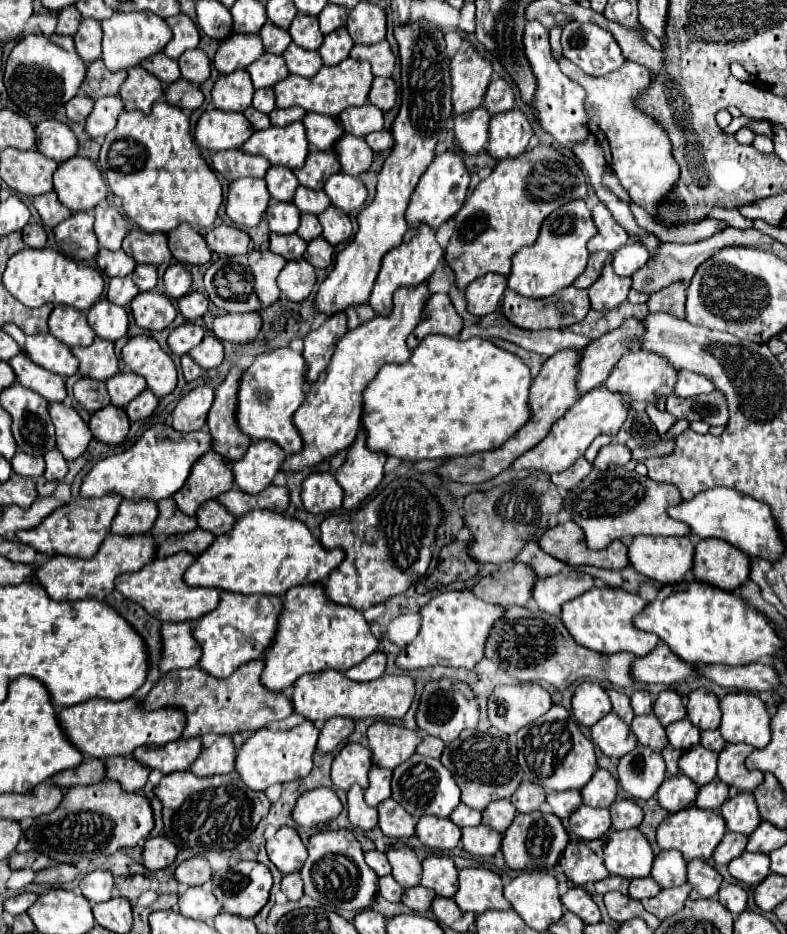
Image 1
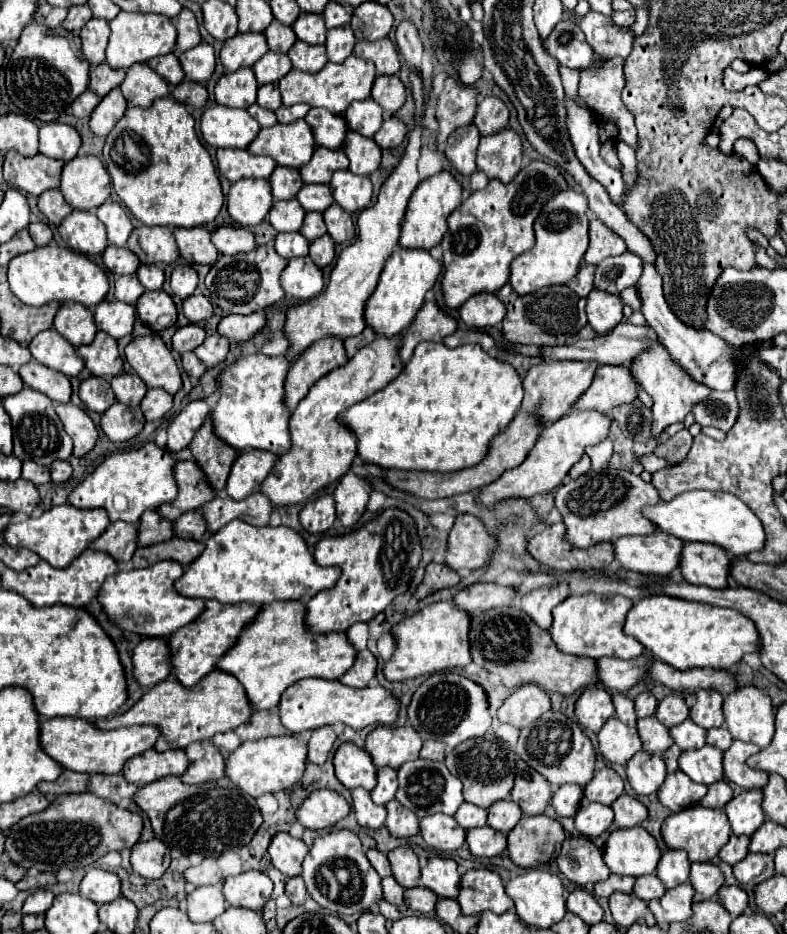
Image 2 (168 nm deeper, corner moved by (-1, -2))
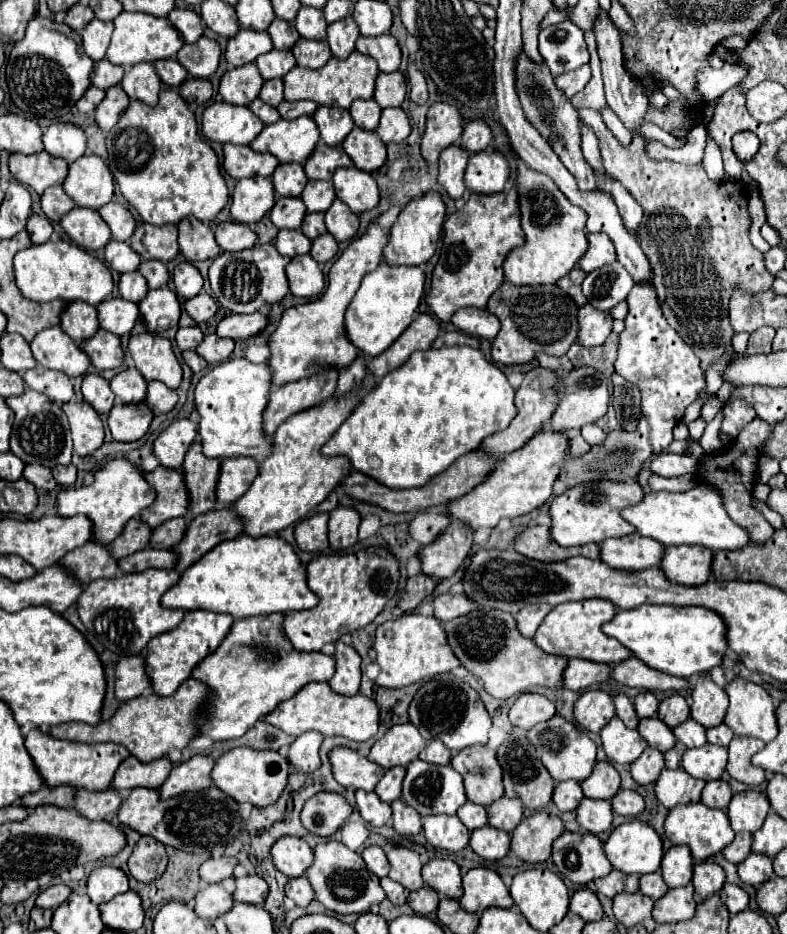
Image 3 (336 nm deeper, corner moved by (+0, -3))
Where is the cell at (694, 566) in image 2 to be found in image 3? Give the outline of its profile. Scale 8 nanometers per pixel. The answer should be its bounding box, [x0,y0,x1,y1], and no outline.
[661,545,713,586]

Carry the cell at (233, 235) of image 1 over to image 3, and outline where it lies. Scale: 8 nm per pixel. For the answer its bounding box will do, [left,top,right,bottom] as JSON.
[215,221,257,251]

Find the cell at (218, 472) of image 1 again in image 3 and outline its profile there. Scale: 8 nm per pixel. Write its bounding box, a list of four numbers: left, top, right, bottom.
[139,467,187,529]

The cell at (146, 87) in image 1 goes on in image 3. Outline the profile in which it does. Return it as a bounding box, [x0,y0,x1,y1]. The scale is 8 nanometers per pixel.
[121,63,161,105]

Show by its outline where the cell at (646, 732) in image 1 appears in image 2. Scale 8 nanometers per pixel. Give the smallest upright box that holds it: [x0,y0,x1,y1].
[638,716,674,754]

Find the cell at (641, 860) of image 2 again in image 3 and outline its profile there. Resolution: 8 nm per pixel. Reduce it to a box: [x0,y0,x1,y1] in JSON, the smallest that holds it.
[605,819,663,875]

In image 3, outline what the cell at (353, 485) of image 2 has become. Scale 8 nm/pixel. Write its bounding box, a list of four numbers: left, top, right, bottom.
[329,507,361,551]

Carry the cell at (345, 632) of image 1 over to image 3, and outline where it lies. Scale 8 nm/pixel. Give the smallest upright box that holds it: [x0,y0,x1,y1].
[191,615,335,741]

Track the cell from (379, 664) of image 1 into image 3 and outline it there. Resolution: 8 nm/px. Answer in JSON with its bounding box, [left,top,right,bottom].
[329,641,361,695]

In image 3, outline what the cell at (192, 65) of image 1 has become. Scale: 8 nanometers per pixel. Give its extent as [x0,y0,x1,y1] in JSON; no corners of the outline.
[177,37,221,77]

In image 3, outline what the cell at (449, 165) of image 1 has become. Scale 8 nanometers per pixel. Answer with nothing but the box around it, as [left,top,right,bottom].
[383,191,445,265]

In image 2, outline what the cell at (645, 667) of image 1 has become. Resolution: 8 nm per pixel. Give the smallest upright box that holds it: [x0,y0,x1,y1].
[598,654,652,692]

